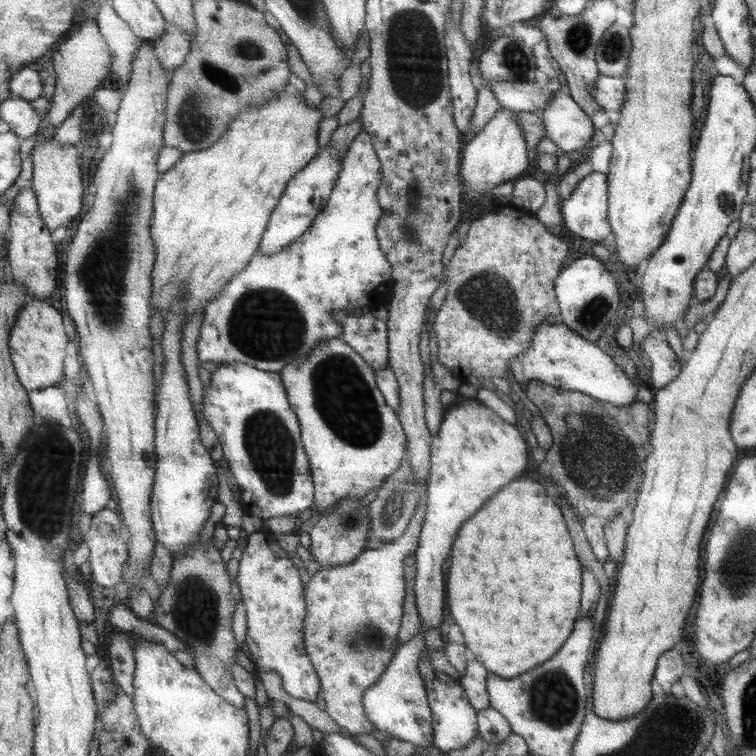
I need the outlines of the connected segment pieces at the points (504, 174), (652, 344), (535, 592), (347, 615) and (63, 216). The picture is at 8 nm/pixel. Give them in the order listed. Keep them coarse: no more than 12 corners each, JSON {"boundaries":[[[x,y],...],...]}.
{"boundaries":[[[503,108],[465,144],[471,196],[519,178],[531,166],[527,138]],[[647,336],[653,390],[663,388],[683,368],[665,338]],[[547,484],[461,528],[449,610],[509,680],[553,660],[583,566]],[[405,536],[307,586],[307,650],[327,714],[351,736],[377,728],[363,700],[399,652]],[[53,136],[31,150],[47,228],[83,210],[79,150]]]}

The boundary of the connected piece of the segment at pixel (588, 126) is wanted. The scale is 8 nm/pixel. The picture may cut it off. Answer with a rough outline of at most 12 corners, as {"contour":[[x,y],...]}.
{"contour":[[571,94],[543,110],[547,138],[565,154],[583,150],[597,128]]}

